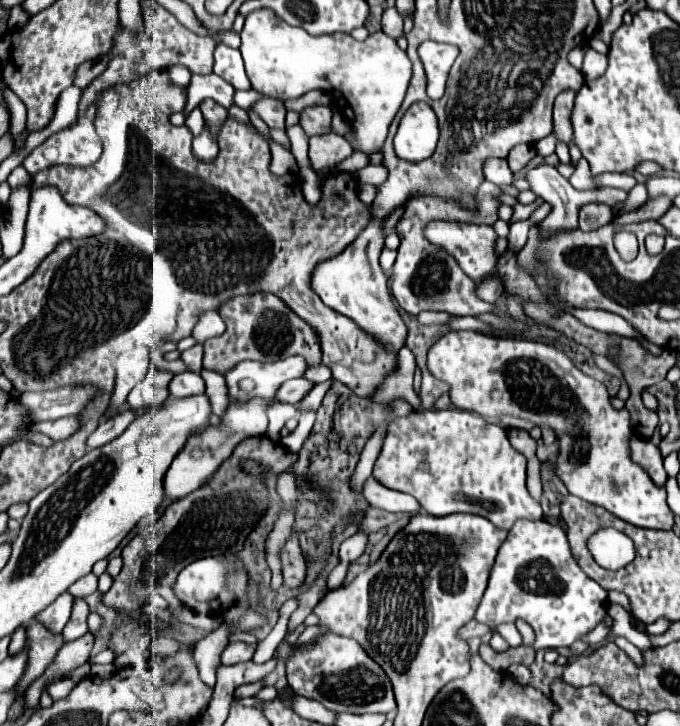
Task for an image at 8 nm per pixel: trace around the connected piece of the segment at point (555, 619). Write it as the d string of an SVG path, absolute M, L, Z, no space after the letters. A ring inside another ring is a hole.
M518 519L502 543L476 621L496 627L524 619L536 633L534 649L570 647L606 615L608 593L576 563L564 531L548 521Z

